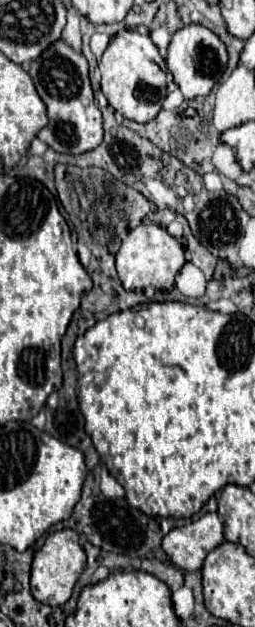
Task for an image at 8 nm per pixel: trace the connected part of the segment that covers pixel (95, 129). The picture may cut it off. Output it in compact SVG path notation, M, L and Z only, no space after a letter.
M58 40L30 64L30 78L48 108L48 124L38 134L42 142L60 154L84 154L102 144L102 114L94 102L88 62L82 54L76 54L68 44Z

